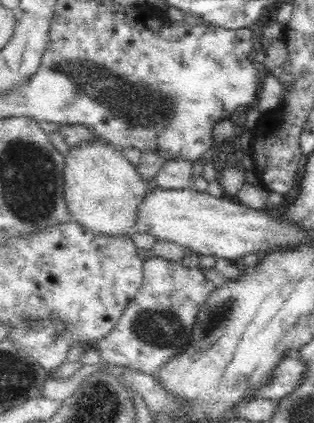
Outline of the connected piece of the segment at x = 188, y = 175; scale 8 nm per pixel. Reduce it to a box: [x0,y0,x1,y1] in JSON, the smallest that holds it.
[153,159,196,189]

